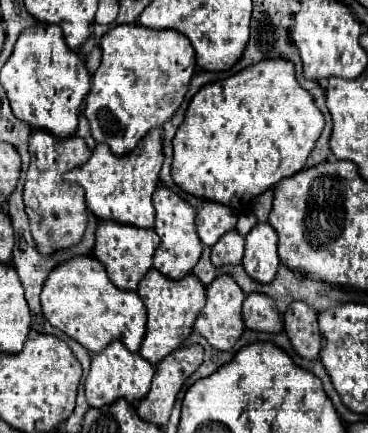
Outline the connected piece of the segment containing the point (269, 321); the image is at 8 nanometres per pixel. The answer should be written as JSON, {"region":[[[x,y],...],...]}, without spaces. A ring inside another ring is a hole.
{"region":[[[249,293],[243,301],[243,321],[245,327],[265,333],[279,333],[283,329],[283,321],[279,317],[275,299],[263,293]]]}

